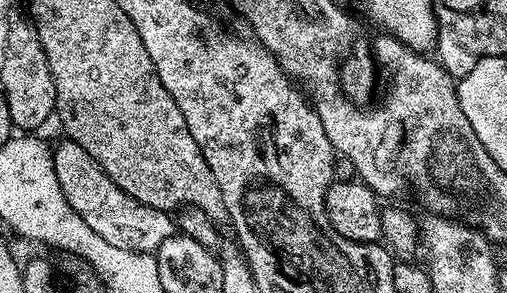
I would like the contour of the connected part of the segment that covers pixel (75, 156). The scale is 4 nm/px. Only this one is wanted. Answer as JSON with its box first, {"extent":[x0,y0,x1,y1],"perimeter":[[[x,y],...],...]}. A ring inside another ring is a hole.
{"extent":[54,139,177,254],"perimeter":[[[67,139],[61,141],[61,145],[54,149],[58,183],[62,187],[62,195],[66,195],[70,207],[74,207],[86,227],[90,227],[92,235],[102,235],[104,243],[126,251],[155,254],[160,245],[177,232],[171,212],[138,203],[138,199],[126,195],[126,191],[122,191],[122,187],[118,187],[118,183],[102,171],[100,164],[78,147],[78,143]]]}

